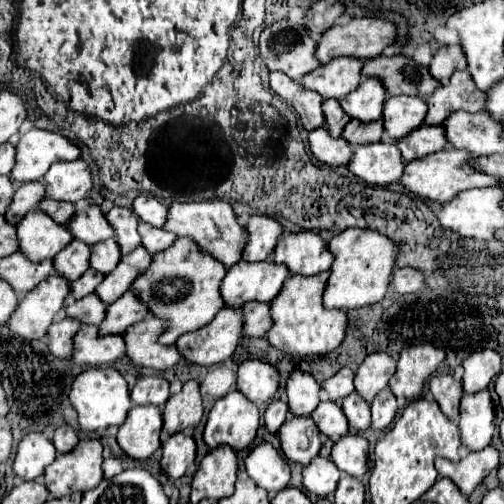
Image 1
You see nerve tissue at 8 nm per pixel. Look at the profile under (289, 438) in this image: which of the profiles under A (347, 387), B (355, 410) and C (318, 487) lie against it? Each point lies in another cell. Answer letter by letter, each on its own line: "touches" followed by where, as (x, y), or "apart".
A: apart
B: apart
C: touches (310, 461)

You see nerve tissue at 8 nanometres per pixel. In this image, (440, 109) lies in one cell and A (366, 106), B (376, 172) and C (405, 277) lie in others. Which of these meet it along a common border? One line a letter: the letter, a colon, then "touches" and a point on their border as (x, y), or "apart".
A: apart
B: apart
C: apart

